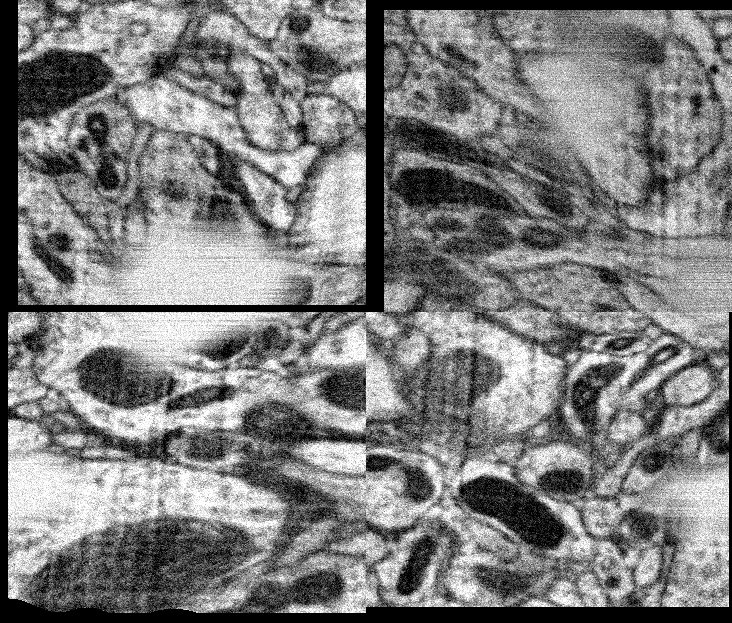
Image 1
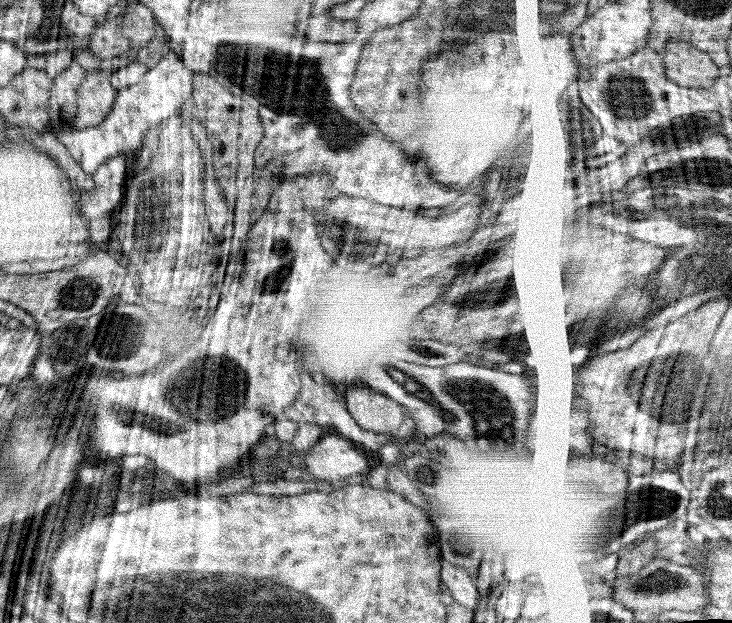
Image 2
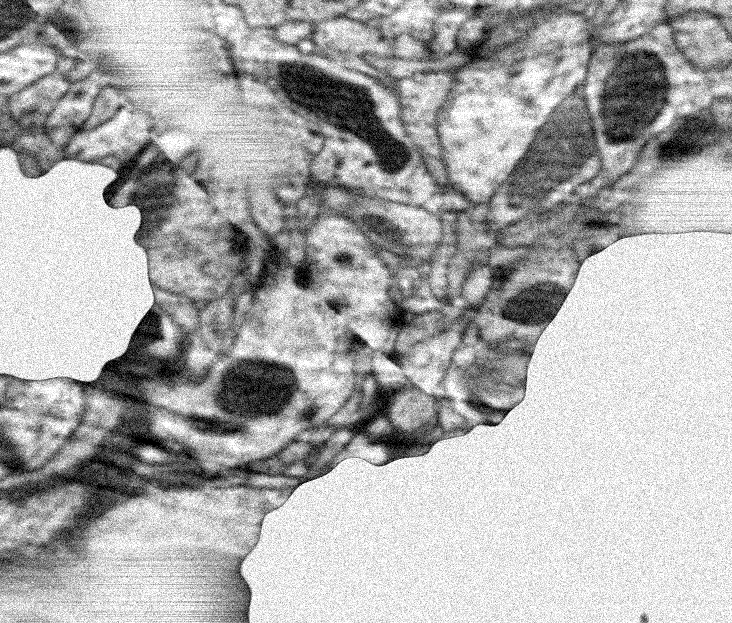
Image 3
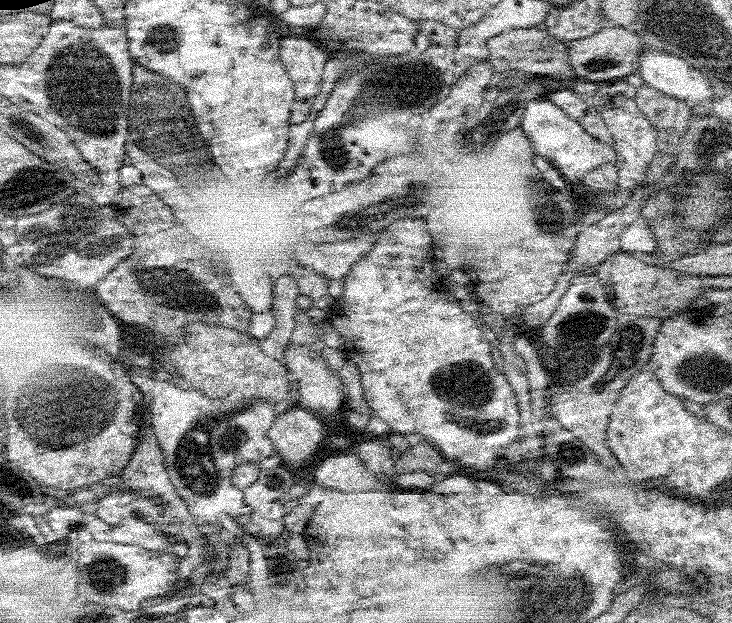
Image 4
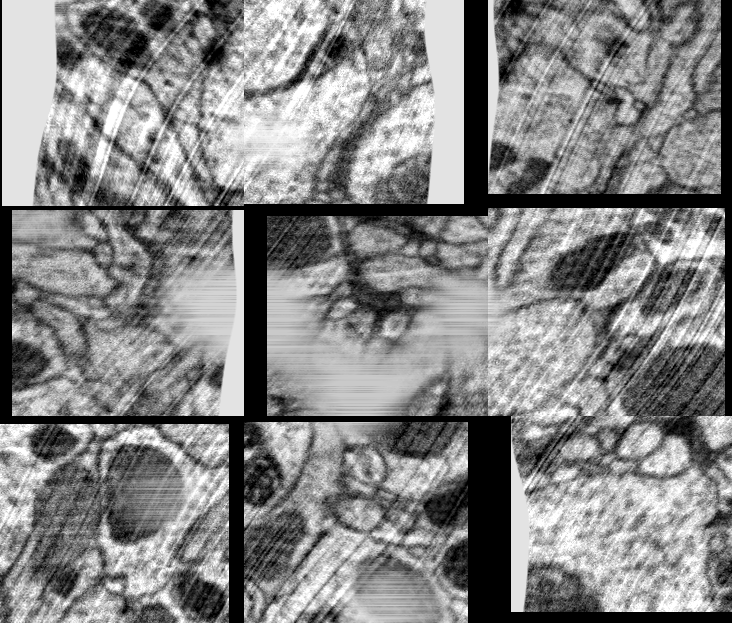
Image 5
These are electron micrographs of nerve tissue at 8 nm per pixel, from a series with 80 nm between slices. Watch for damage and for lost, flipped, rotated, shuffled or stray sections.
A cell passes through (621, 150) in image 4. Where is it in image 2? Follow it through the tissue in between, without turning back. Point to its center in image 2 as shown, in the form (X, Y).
(65, 101)

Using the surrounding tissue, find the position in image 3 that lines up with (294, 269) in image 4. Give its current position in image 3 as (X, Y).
(431, 271)

